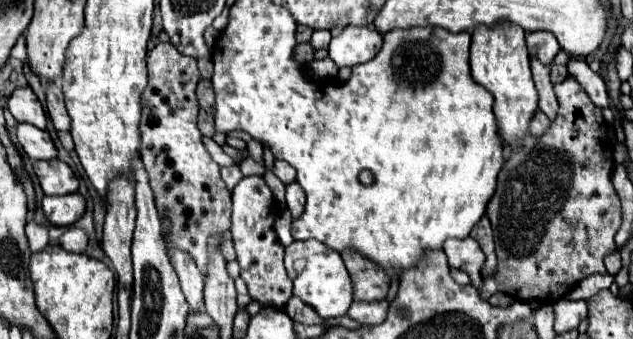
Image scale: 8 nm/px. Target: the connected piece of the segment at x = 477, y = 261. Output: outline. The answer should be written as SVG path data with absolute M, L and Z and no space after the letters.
M472 237L448 239L444 243L444 253L448 255L448 263L454 269L464 269L472 277L474 286L476 288L481 287L483 279L480 277L480 269L484 263L484 253Z

